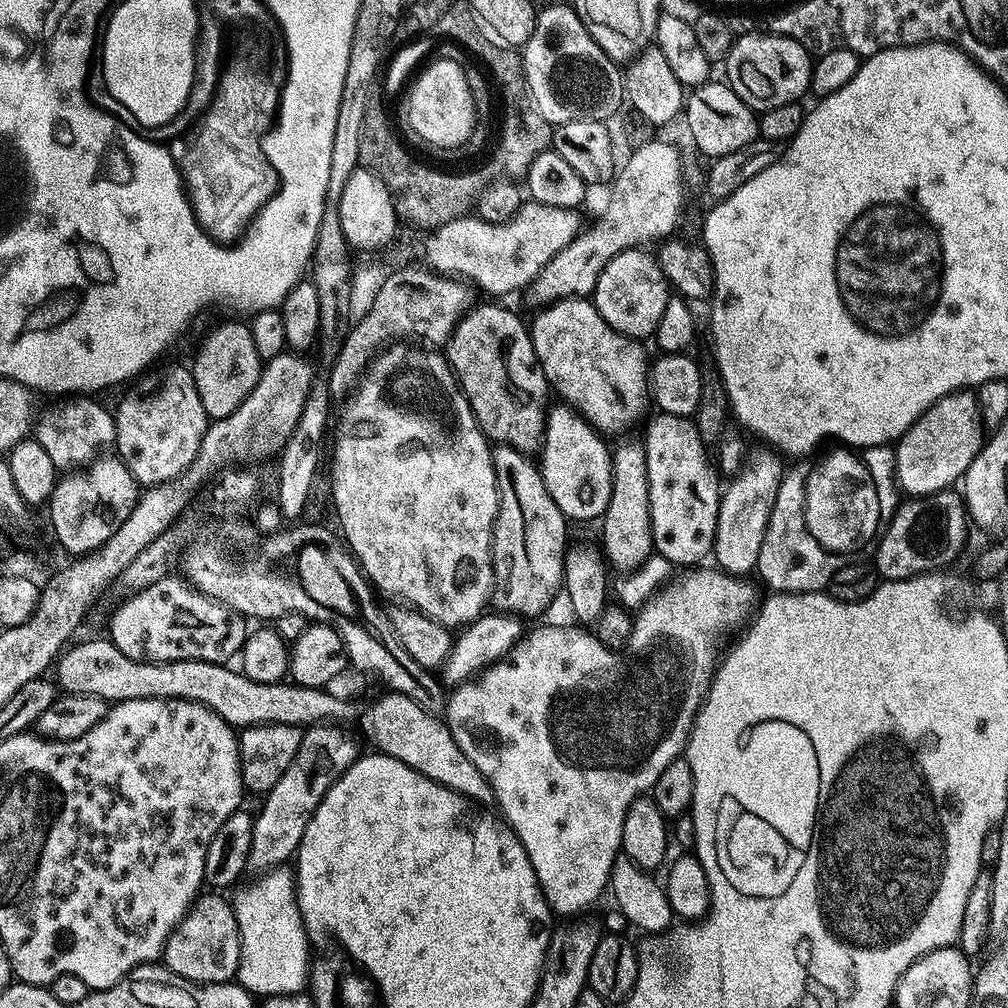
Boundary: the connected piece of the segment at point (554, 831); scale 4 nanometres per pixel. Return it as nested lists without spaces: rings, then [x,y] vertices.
[[[701,567],[692,570],[681,584],[665,587],[660,595],[660,628],[664,628],[664,640],[656,648],[658,656],[656,664],[647,662],[645,672],[640,676],[640,684],[632,684],[628,676],[620,680],[620,656],[615,651],[605,648],[595,635],[588,636],[583,627],[574,628],[536,628],[532,633],[525,635],[512,647],[506,658],[491,667],[486,667],[479,673],[478,678],[471,682],[453,687],[446,700],[446,723],[452,732],[454,742],[482,770],[482,774],[490,782],[492,792],[496,795],[496,804],[501,808],[503,819],[509,828],[515,832],[516,837],[522,842],[530,862],[534,866],[534,874],[540,883],[540,891],[548,901],[549,909],[560,916],[572,916],[583,908],[588,908],[609,887],[612,874],[612,864],[621,855],[622,828],[626,821],[627,810],[636,799],[647,793],[658,782],[658,774],[670,766],[685,751],[688,735],[692,733],[692,723],[696,720],[696,713],[700,711],[701,704],[708,690],[710,679],[714,674],[714,660],[712,664],[712,632],[724,632],[728,624],[736,624],[748,612],[752,604],[752,588],[748,582],[735,578],[711,567]]]

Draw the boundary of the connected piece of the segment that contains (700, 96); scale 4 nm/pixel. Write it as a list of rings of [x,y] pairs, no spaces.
[[[709,80],[689,93],[685,101],[685,118],[697,148],[709,158],[736,152],[757,139],[757,135],[752,133],[752,124],[758,120],[755,111],[746,106],[722,80]]]

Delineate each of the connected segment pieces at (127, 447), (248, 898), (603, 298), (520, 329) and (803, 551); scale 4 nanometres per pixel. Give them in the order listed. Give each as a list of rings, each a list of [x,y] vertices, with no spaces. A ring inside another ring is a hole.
[[[187,367],[172,369],[150,394],[124,399],[114,415],[117,455],[144,488],[172,483],[182,475],[193,464],[210,423]]]
[[[281,866],[261,875],[234,900],[240,931],[240,968],[235,979],[260,998],[299,992],[310,980],[308,936],[296,902],[296,881],[291,867]]]
[[[639,247],[627,248],[625,252],[619,252],[614,258],[610,258],[610,262],[606,262],[604,269],[598,274],[598,282],[596,283],[596,291],[594,293],[594,303],[598,314],[602,314],[602,318],[611,326],[615,332],[620,332],[624,336],[629,336],[631,340],[639,340],[641,342],[655,337],[656,327],[659,320],[662,319],[662,310],[666,310],[666,302],[670,295],[670,285],[662,270],[659,268],[658,261],[646,250]]]
[[[477,303],[457,320],[448,337],[446,359],[489,441],[532,454],[544,438],[544,399],[550,396],[550,385],[536,361],[529,325],[520,321],[518,313],[503,308],[503,303],[488,303],[492,304]]]
[[[796,468],[785,475],[780,482],[780,489],[770,514],[768,529],[758,554],[755,571],[769,584],[776,594],[798,594],[823,589],[835,570],[828,566],[824,558],[824,546],[818,544],[814,536],[814,526],[804,526],[802,514],[810,510],[810,494],[806,491],[808,468]]]

